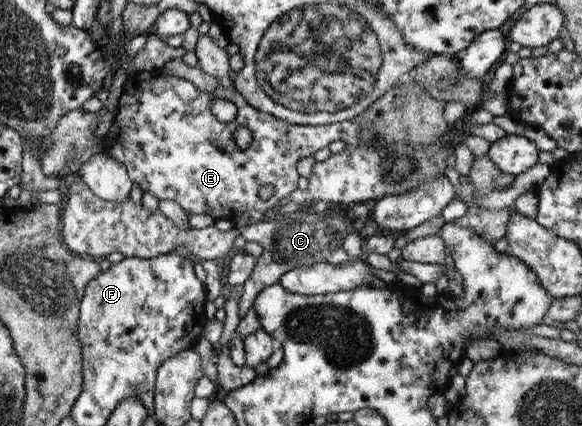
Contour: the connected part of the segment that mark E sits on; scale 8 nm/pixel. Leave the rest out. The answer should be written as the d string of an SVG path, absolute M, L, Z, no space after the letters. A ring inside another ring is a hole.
M161 68L148 71L129 72L124 82L117 111L113 118L113 131L108 131L102 140L101 154L109 154L126 171L128 178L143 193L153 195L157 201L172 200L186 215L203 214L212 220L234 221L245 211L257 210L266 214L269 209L296 189L296 163L301 158L311 157L317 150L330 142L354 142L358 125L342 121L327 125L291 125L261 112L246 103L237 92L218 85L211 92L201 92L197 86L175 74L163 74ZM224 98L236 106L232 122L219 122L211 113L211 102ZM237 127L247 127L251 131L251 143L240 150L234 142L233 133ZM271 186L273 194L264 202L259 200L259 188Z

